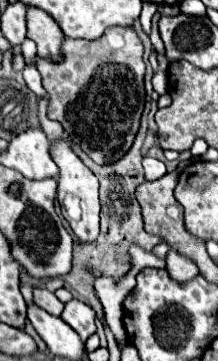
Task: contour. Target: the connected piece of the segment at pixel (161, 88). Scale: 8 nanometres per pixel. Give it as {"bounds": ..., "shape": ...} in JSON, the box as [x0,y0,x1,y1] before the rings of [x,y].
{"bounds":[152,54,169,95],"shape":[[[159,54],[157,59],[159,65],[152,78],[152,86],[159,95],[162,95],[168,93],[168,79],[166,73],[169,62],[165,54]]]}

